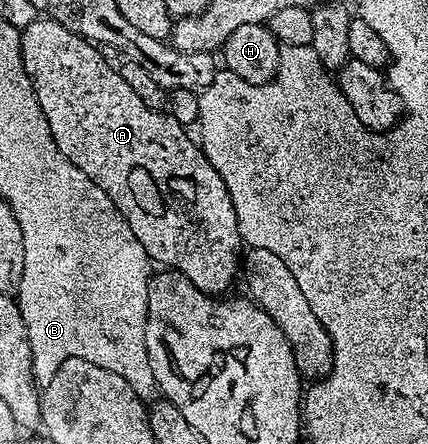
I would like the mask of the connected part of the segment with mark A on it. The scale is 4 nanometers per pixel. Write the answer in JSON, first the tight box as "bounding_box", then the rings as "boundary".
{"bounding_box":[21,17,243,293],"boundary":[[[48,17],[34,19],[31,25],[27,25],[21,31],[21,56],[25,72],[33,82],[33,91],[37,94],[37,100],[43,109],[43,117],[51,129],[51,137],[55,141],[55,145],[59,145],[63,157],[67,157],[80,171],[87,173],[87,177],[91,177],[95,181],[95,185],[99,185],[99,189],[103,189],[103,193],[107,193],[107,197],[111,197],[111,201],[117,206],[119,213],[127,221],[127,225],[131,225],[131,233],[135,233],[139,245],[143,245],[143,249],[149,254],[150,260],[154,264],[162,263],[162,268],[179,272],[183,277],[187,277],[187,281],[191,281],[191,285],[195,285],[206,293],[228,292],[225,290],[228,289],[233,274],[238,274],[241,265],[243,244],[235,217],[235,205],[231,201],[231,193],[227,193],[227,185],[223,185],[223,177],[219,177],[215,165],[211,165],[211,161],[207,161],[198,140],[194,136],[192,139],[181,128],[182,120],[164,110],[149,107],[141,100],[139,93],[135,93],[135,89],[131,89],[131,85],[127,85],[127,81],[123,81],[120,70],[116,66],[109,67],[108,61],[100,53],[102,54],[94,44],[83,38],[82,35],[77,35],[62,23],[57,23]]]}

